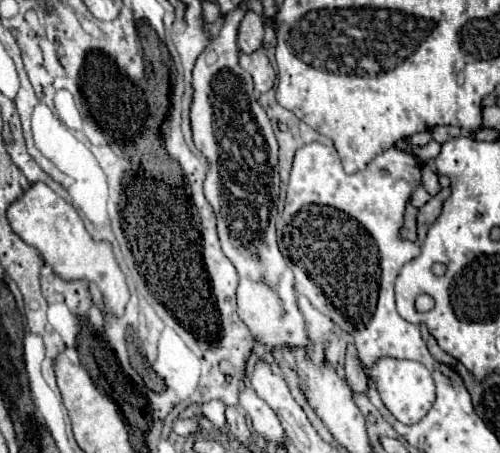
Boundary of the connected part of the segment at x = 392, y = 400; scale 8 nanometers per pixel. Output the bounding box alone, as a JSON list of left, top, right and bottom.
[365,359,435,425]

